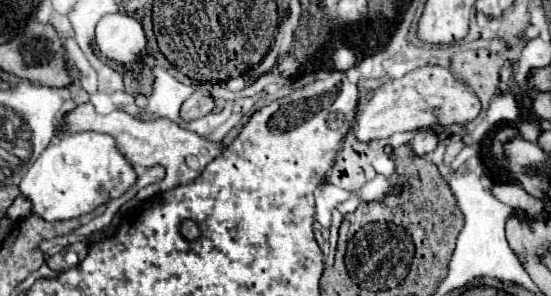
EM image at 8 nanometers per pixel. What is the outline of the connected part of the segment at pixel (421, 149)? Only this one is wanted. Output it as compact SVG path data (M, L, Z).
M422 129L422 131L418 131L418 133L410 139L410 147L412 147L412 153L414 153L414 155L424 157L424 155L428 155L430 151L436 149L438 141L440 141L438 135L434 135L432 131Z

